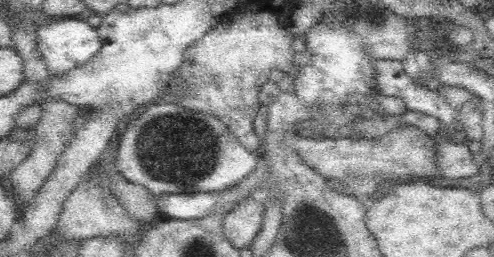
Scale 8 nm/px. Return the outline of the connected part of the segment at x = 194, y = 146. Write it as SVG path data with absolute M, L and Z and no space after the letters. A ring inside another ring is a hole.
M169 100L155 102L147 110L139 112L129 124L125 124L115 140L115 170L121 172L127 180L145 186L155 198L159 194L193 194L193 192L207 192L207 194L219 194L225 188L233 188L249 172L253 172L261 158L253 152L249 152L241 140L229 128L219 120L217 116L209 116L203 112L191 112L187 108L181 108L177 104L171 104Z

